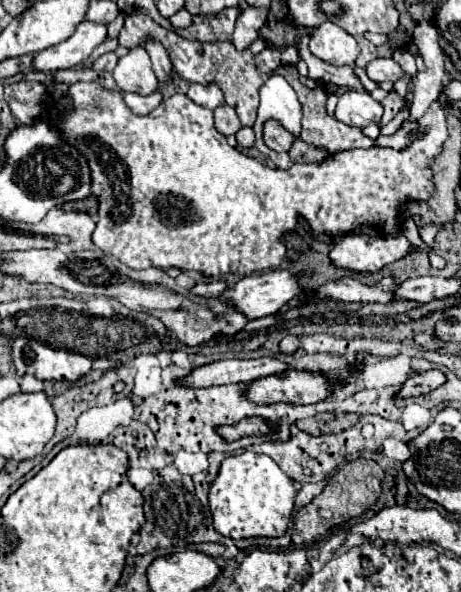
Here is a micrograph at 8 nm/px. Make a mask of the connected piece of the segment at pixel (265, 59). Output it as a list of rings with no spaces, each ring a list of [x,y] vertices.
[[[265,47],[259,55],[255,55],[255,65],[261,73],[273,73],[281,61],[279,61],[279,49],[275,47]]]

